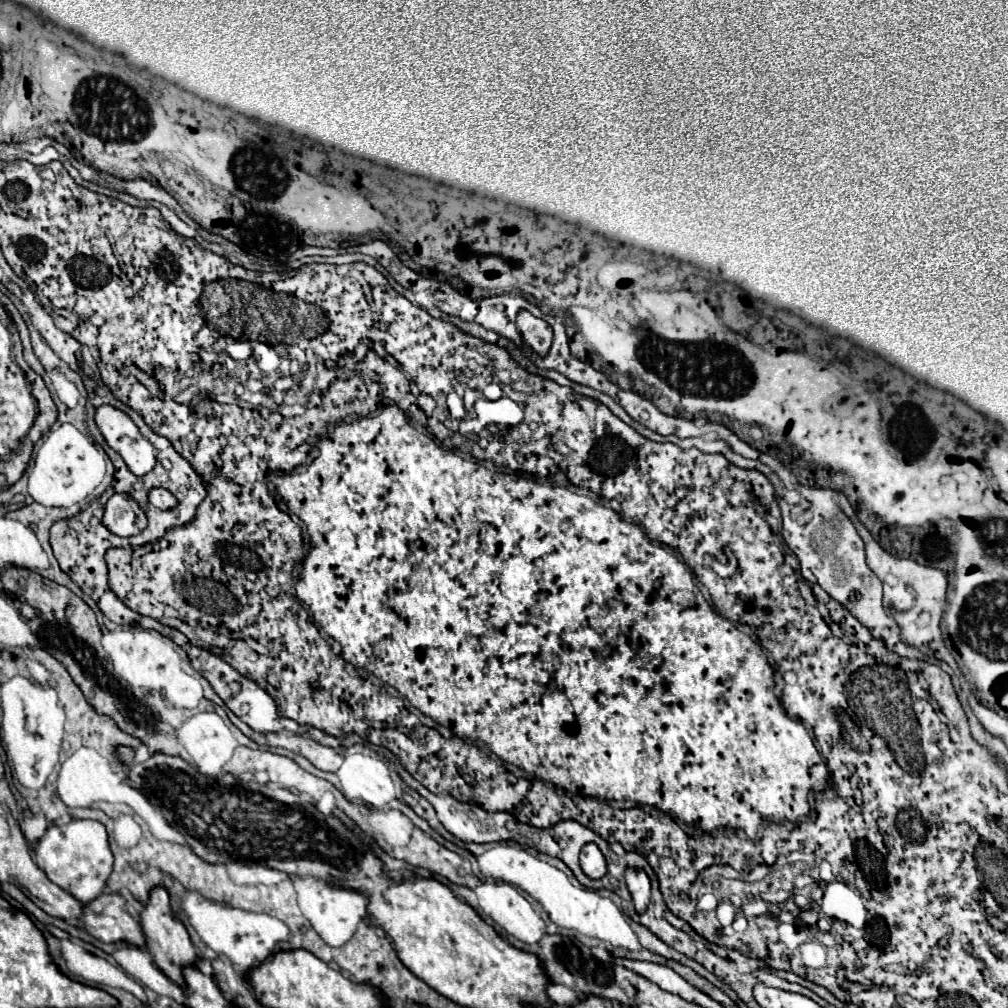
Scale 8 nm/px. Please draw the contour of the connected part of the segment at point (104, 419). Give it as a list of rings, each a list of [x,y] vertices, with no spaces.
[[[99,406],[95,422],[107,444],[121,454],[135,476],[145,476],[155,468],[157,450],[153,444],[149,444],[149,440],[145,440],[145,436],[125,412],[113,406]]]

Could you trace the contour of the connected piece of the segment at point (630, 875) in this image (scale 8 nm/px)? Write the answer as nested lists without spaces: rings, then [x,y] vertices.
[[[627,868],[625,882],[627,882],[627,888],[631,892],[637,914],[643,914],[649,906],[649,900],[651,900],[651,884],[649,884],[647,874],[641,868]]]

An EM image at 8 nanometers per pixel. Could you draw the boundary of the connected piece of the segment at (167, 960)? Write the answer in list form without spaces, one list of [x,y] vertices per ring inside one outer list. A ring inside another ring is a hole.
[[[155,888],[151,892],[151,898],[149,898],[149,902],[145,904],[145,908],[141,912],[141,926],[143,926],[143,932],[147,936],[149,954],[151,954],[153,962],[157,964],[157,968],[161,968],[161,972],[169,980],[173,980],[177,986],[185,988],[183,970],[185,970],[185,966],[195,966],[199,962],[199,954],[197,954],[185,926],[173,916],[171,904],[169,904],[169,894],[167,894],[165,888]]]

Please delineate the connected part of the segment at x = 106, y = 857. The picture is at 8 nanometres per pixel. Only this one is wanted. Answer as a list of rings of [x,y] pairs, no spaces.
[[[71,820],[61,826],[53,824],[35,846],[35,862],[53,884],[67,890],[79,902],[89,904],[89,900],[103,894],[113,870],[113,852],[109,848],[107,830],[97,820]]]

